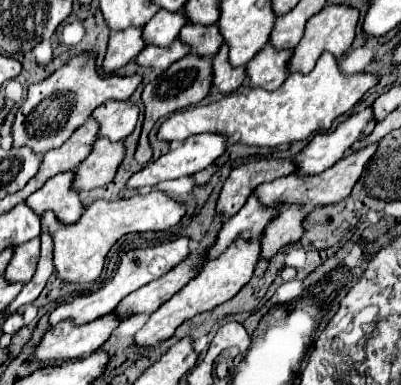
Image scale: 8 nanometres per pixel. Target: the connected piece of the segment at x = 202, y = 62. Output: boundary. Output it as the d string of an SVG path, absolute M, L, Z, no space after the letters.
M188 53L188 57L172 63L172 67L168 67L164 73L160 73L154 81L150 81L144 91L142 91L142 103L144 103L144 123L142 123L142 133L138 139L138 147L134 153L134 159L142 165L146 165L152 157L152 149L148 145L148 133L152 131L152 127L156 125L156 121L160 117L166 117L174 111L186 109L190 105L196 105L198 101L202 101L208 93L210 93L210 77L212 77L212 61L192 55Z

